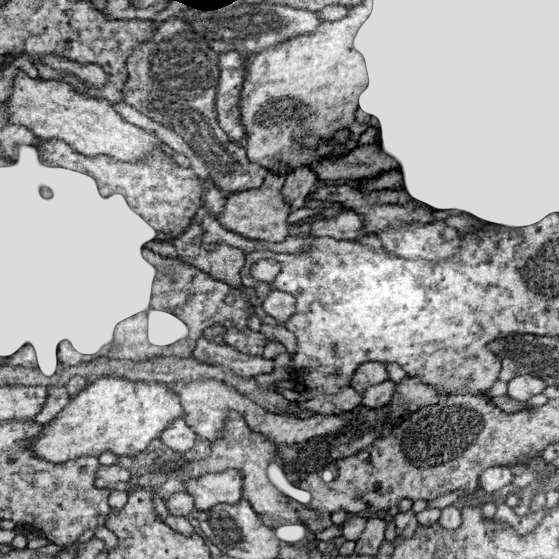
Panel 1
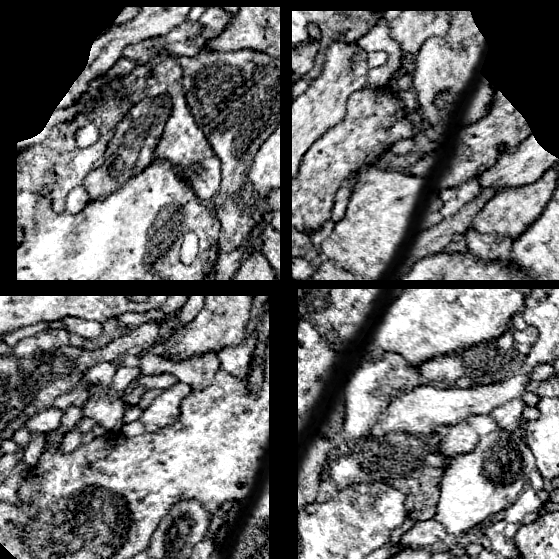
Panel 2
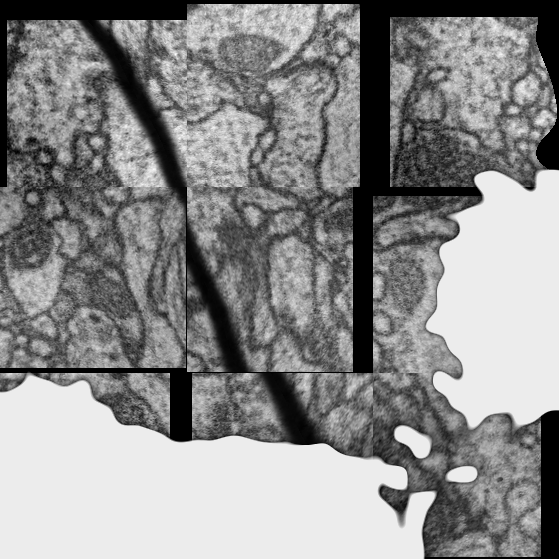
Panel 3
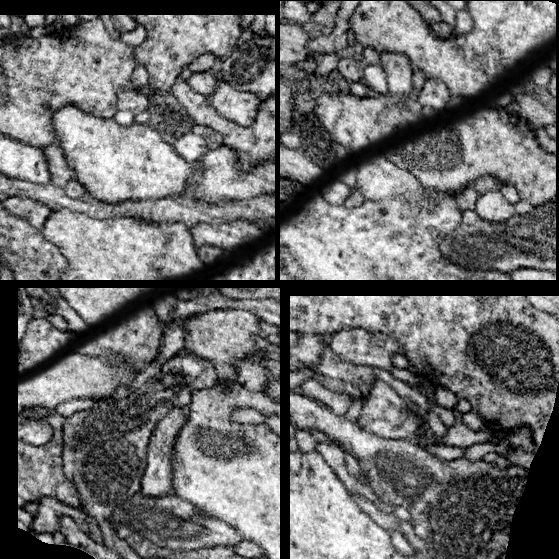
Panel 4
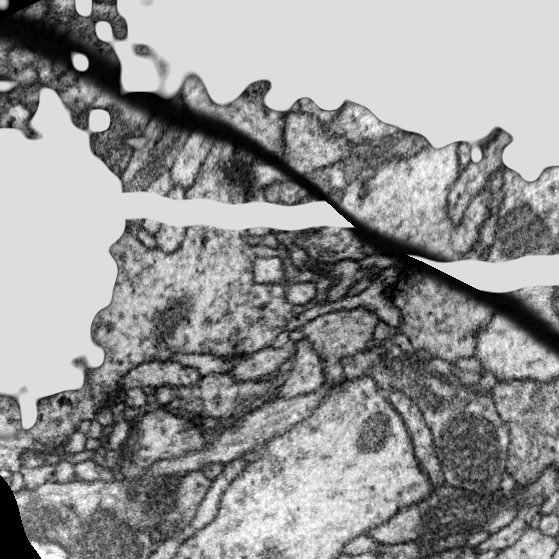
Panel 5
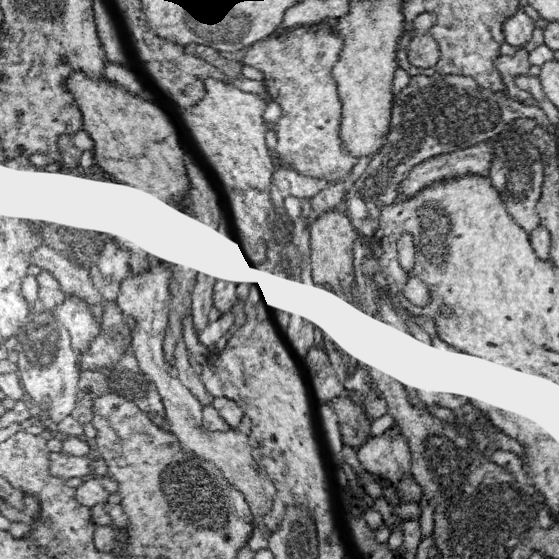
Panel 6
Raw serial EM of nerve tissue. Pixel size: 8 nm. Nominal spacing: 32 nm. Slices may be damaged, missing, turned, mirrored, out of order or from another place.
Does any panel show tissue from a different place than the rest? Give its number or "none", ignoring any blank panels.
none

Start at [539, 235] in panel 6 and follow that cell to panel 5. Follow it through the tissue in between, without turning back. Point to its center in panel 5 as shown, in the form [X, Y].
[363, 543]

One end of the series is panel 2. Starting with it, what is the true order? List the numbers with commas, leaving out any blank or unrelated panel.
2, 3, 6, 4, 1, 5

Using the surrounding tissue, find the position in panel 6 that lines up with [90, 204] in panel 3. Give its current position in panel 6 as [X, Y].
[89, 286]

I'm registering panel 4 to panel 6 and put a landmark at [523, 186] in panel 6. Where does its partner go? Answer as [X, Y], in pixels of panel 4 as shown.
[196, 532]

